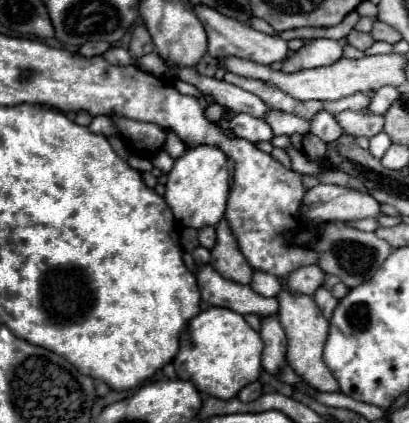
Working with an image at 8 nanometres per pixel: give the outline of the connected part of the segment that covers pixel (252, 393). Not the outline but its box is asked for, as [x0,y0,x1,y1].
[238,381,262,401]

